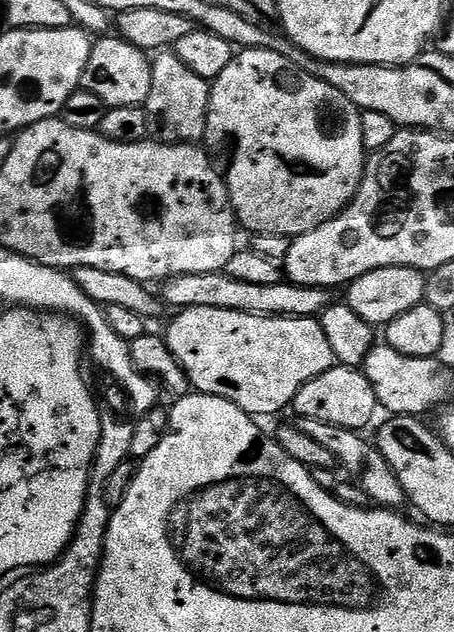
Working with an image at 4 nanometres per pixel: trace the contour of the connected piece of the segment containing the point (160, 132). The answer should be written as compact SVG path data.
M163 50L151 60L151 73L153 74L153 86L149 86L149 98L145 105L147 109L147 130L154 139L160 144L199 144L202 136L209 132L209 121L207 118L207 107L209 106L209 98L211 97L211 84L206 80L197 78L197 74L193 74L193 70L189 70L185 66L185 62L181 62L181 58L177 58L177 54L173 50Z

